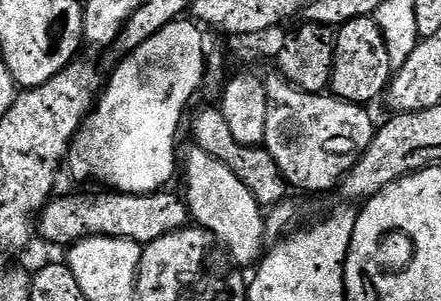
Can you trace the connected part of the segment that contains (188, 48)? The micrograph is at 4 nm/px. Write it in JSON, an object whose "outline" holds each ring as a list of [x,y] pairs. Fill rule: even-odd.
{"outline":[[[185,21],[167,24],[167,28],[155,32],[151,40],[128,51],[122,57],[125,59],[118,64],[117,71],[107,78],[107,85],[100,91],[83,128],[77,131],[77,137],[69,147],[67,166],[73,169],[75,177],[102,178],[109,185],[106,187],[110,191],[122,194],[156,194],[168,187],[165,185],[172,180],[176,170],[178,173],[177,129],[181,126],[181,117],[184,116],[193,93],[202,89],[207,65],[202,27],[196,21]]]}

